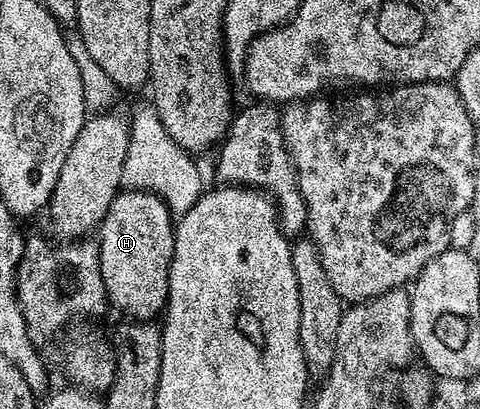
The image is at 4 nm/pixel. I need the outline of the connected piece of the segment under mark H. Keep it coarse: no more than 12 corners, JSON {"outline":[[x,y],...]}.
{"outline":[[121,190],[98,228],[108,303],[132,321],[168,305],[174,216]]}

